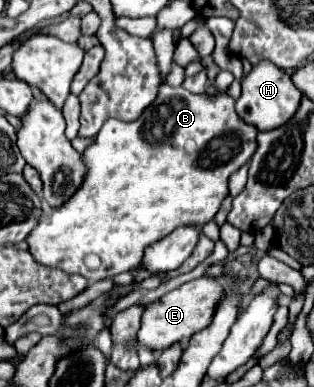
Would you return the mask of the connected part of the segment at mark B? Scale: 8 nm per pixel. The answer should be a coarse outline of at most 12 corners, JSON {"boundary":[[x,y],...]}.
{"boundary":[[164,82],[26,238],[93,284],[204,226],[258,130]]}

